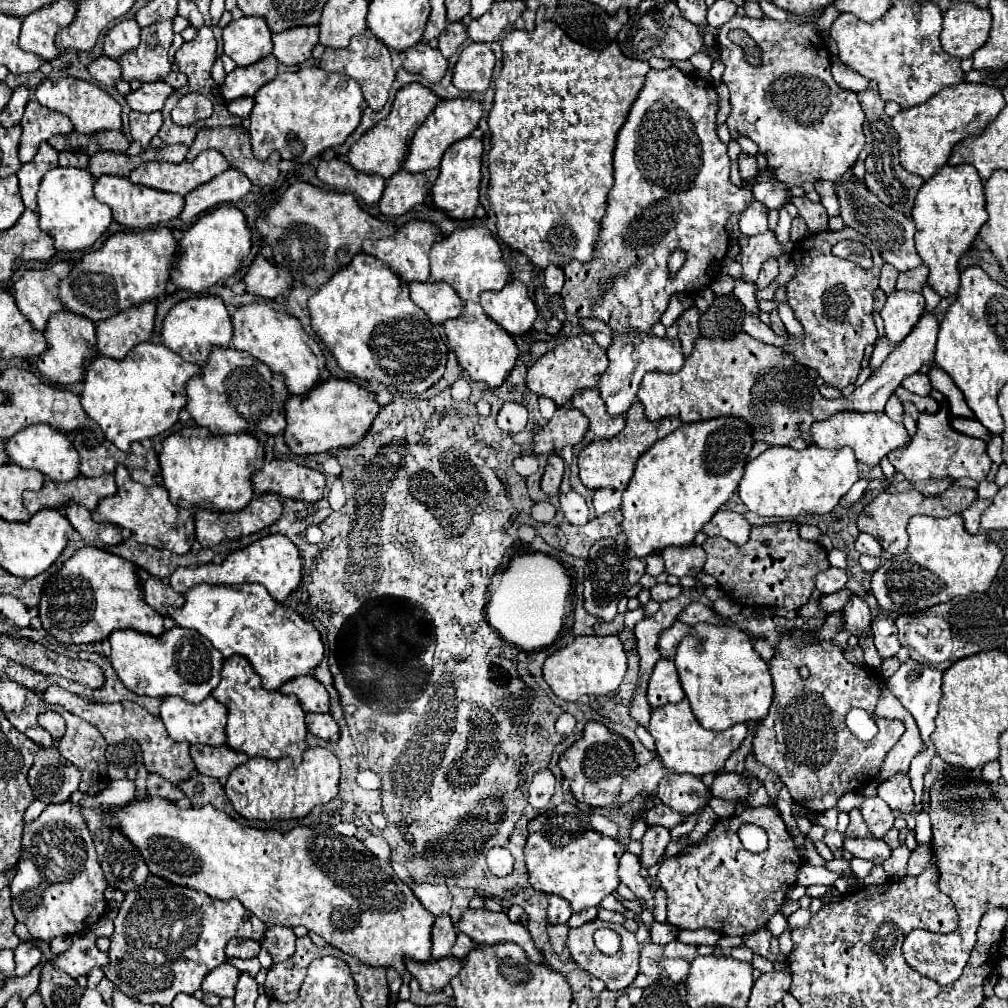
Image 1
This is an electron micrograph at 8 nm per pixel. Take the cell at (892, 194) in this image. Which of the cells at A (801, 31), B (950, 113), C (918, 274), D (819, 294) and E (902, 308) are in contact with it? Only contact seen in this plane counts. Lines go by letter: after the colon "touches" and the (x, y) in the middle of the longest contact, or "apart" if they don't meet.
A: touches (863, 119)
B: touches (899, 155)
C: apart
D: apart
E: apart

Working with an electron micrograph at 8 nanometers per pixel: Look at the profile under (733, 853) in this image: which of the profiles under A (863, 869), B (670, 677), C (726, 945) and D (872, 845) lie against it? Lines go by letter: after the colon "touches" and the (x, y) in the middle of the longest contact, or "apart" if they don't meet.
A: apart
B: apart
C: touches (732, 935)
D: apart

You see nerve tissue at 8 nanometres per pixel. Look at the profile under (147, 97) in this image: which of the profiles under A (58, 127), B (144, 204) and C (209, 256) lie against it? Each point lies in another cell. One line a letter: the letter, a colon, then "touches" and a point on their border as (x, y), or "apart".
A: apart
B: apart
C: apart

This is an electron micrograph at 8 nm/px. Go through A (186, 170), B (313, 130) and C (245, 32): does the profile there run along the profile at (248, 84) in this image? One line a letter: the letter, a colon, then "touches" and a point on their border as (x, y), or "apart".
A: apart
B: touches (265, 83)
C: touches (255, 61)

